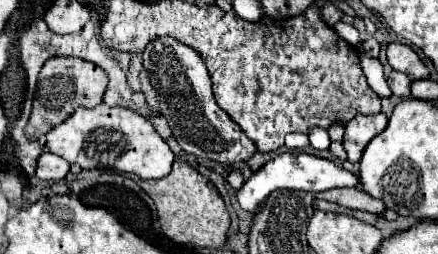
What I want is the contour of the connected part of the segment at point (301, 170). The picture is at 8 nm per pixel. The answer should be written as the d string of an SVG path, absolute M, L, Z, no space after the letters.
M284 152L274 156L272 160L268 160L260 170L256 170L242 186L242 190L238 192L238 202L244 210L252 212L270 192L274 190L310 190L310 192L322 192L322 190L332 190L332 188L342 188L342 186L350 186L350 188L360 188L362 190L362 182L358 182L358 174L348 172L340 166L336 166L332 160L328 158L318 158L306 152Z

